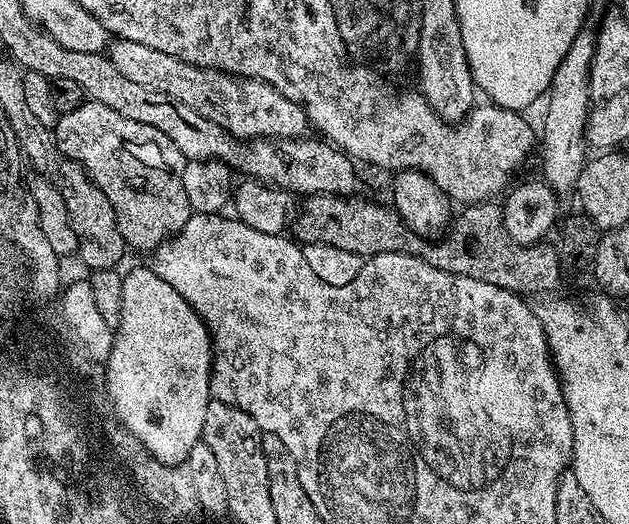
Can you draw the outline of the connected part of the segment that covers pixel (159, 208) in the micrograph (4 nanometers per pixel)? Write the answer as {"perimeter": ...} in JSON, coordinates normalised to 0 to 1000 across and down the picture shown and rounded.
{"perimeter":[[[146,189],[121,202],[121,210],[97,216],[83,250],[94,292],[107,305],[119,305],[143,334],[146,347],[153,347],[153,355],[159,355],[159,363],[172,370],[178,401],[184,408],[188,443],[208,475],[243,477],[296,429],[305,408],[289,338],[297,303],[286,294],[286,286],[280,286],[267,256],[254,256],[248,240],[210,233],[210,225],[197,225],[197,218],[184,218],[184,210]]]}

